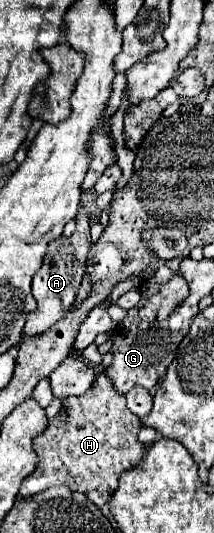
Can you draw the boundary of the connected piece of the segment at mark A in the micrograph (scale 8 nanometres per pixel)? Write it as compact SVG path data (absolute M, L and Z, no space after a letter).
M81 207L77 213L77 229L71 237L59 237L49 243L49 249L43 257L41 269L33 275L33 297L37 301L37 309L27 315L25 327L23 327L23 339L41 335L49 331L57 321L61 321L71 305L75 303L77 289L81 285L85 267L87 267L87 253L91 247L91 237L89 237L89 217L85 209Z

